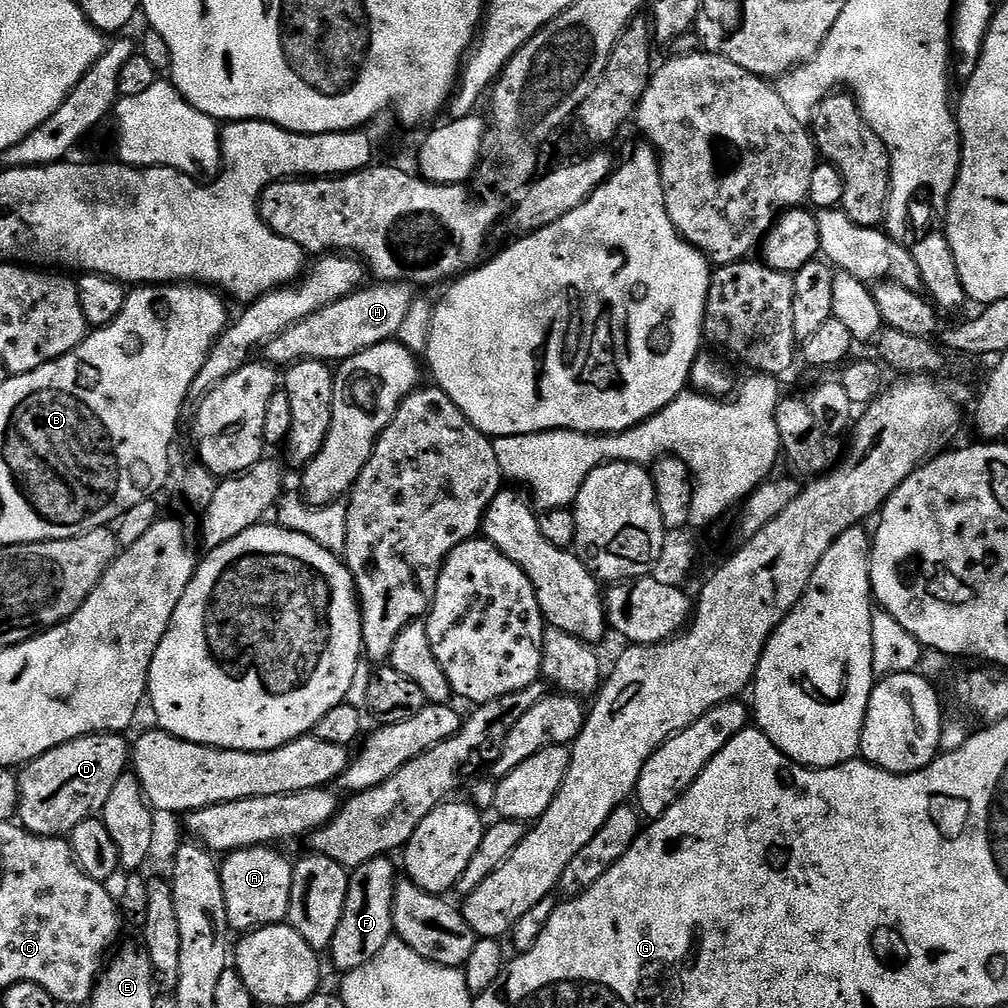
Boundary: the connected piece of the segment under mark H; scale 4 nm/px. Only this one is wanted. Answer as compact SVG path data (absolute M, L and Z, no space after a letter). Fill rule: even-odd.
M376 282L373 285L373 288L361 287L346 298L282 330L268 344L263 345L263 359L272 366L297 364L300 360L339 362L349 360L370 346L378 346L393 339L398 326L402 326L402 321L406 318L406 310L410 310L414 299L413 289L406 284L387 282Z

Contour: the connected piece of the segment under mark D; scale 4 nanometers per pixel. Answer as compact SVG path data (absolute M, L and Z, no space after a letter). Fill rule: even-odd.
M96 732L93 736L79 736L62 746L54 746L54 750L46 750L29 764L23 765L19 773L20 806L18 820L23 828L36 836L53 838L67 837L78 826L78 822L91 820L103 813L106 798L110 798L110 790L114 790L114 782L125 775L130 764L130 740L119 732Z

